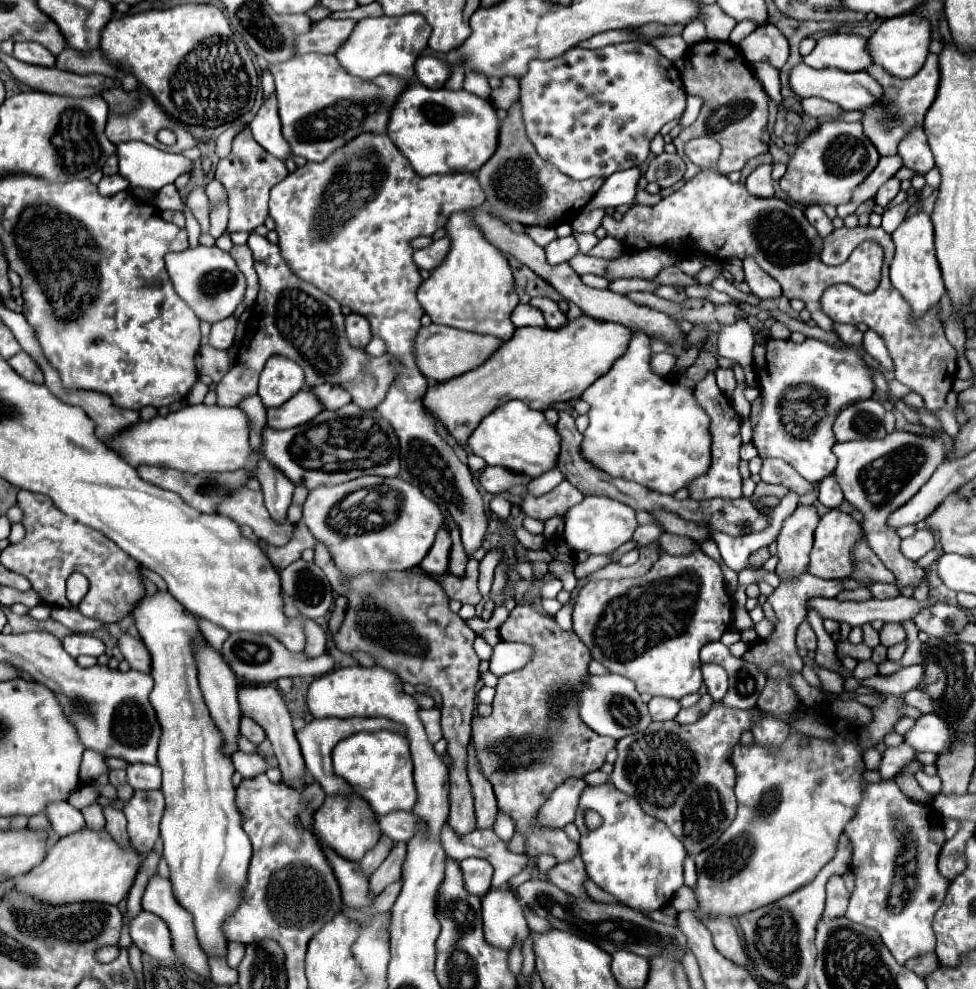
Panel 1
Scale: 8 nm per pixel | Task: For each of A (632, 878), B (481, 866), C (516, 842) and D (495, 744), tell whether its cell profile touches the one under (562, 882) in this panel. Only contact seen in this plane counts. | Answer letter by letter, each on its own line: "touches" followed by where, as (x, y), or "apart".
A: touches (584, 869)
B: apart
C: apart
D: touches (566, 860)

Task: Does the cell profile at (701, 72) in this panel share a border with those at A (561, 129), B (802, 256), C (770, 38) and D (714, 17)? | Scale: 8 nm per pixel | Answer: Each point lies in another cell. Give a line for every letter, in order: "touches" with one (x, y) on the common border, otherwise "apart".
A: touches (683, 82)
B: touches (697, 165)
C: touches (743, 56)
D: touches (717, 40)

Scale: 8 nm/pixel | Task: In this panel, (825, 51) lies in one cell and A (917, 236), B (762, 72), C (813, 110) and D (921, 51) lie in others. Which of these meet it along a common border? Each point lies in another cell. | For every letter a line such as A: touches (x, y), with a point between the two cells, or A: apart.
A: apart
B: apart
C: apart
D: touches (868, 51)

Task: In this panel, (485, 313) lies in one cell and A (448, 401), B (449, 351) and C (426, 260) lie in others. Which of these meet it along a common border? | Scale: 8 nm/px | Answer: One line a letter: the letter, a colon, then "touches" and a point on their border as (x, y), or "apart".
A: touches (511, 336)
B: touches (468, 330)
C: touches (446, 253)

